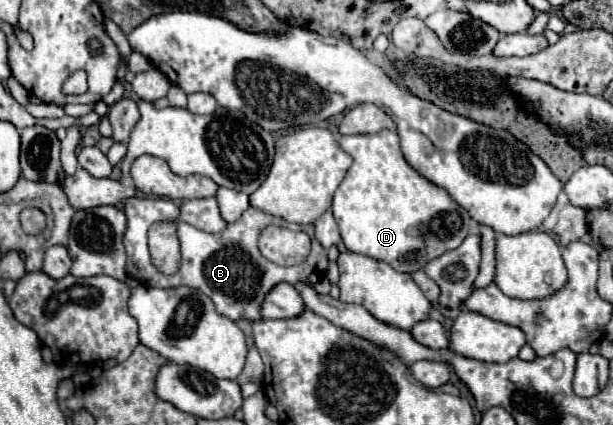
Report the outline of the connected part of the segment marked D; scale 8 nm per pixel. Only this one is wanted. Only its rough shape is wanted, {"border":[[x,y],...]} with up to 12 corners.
{"border":[[396,131],[340,137],[348,251],[414,273],[468,211],[406,163]]}

